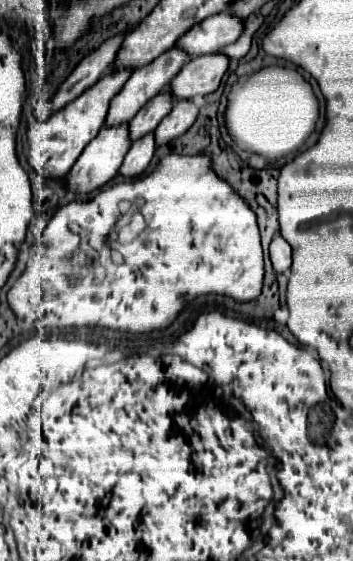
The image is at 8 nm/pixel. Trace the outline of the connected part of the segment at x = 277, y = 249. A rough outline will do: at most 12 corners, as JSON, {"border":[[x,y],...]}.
{"border":[[280,235],[270,243],[276,273],[288,273],[292,249]]}

